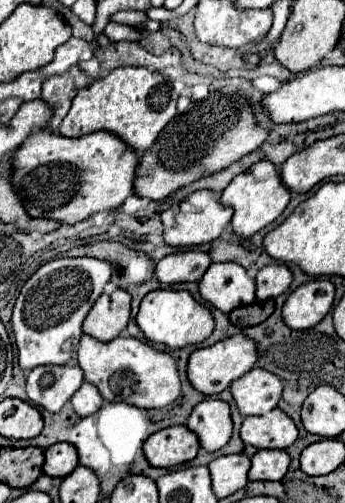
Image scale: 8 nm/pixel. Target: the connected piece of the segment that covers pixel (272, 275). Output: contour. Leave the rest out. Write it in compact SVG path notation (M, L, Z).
M273 263L273 265L263 267L257 273L255 281L257 281L257 299L267 301L267 299L273 299L273 297L285 293L293 281L293 275L285 265Z

